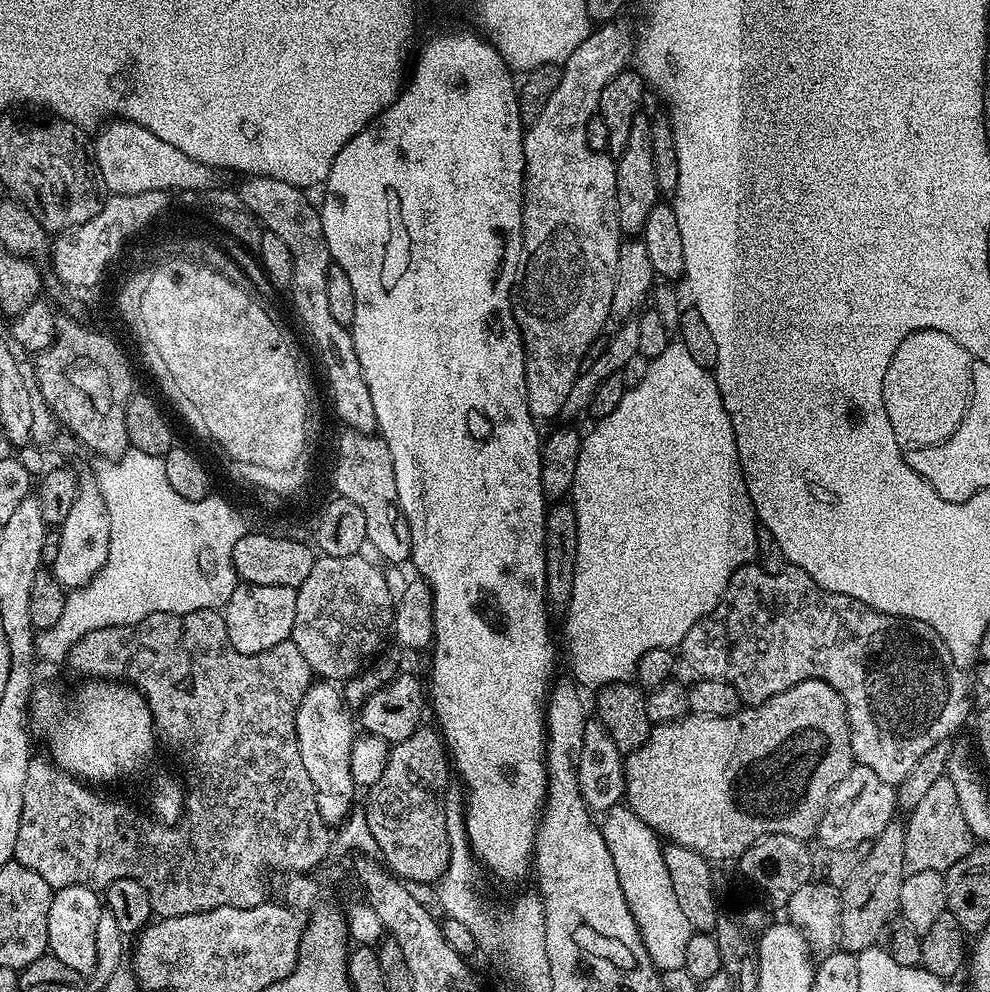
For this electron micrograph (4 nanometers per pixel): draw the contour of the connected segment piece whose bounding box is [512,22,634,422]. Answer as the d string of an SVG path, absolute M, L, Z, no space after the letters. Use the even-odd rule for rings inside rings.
M604 22L599 25L600 28L597 30L589 31L588 35L584 37L584 41L579 44L568 56L567 60L563 61L562 67L560 69L560 81L558 86L554 86L554 94L550 94L550 99L547 100L546 106L542 106L542 114L538 114L538 118L532 124L527 125L526 131L524 133L524 249L520 251L520 266L518 269L518 287L514 292L514 299L512 301L512 313L516 319L516 325L520 328L520 336L524 340L524 373L526 374L526 394L528 395L528 408L532 411L533 417L537 421L543 422L543 420L548 420L551 416L556 416L564 410L564 406L567 402L567 395L570 394L571 387L574 386L576 377L580 375L582 371L582 365L585 363L586 357L589 355L588 347L595 342L600 336L600 331L604 328L604 323L609 323L612 314L612 299L614 298L614 278L616 277L616 271L618 270L618 254L620 253L620 246L622 243L622 233L620 227L618 226L618 210L616 209L616 160L607 154L601 154L590 150L590 146L586 142L586 122L591 116L597 115L598 109L600 107L600 95L602 90L606 86L606 82L610 82L610 78L614 78L619 72L625 71L626 65L624 64L633 57L634 54L634 36L627 32L624 28L619 28L619 23L616 22Z

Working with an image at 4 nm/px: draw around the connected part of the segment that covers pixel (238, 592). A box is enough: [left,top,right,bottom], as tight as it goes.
[222,583,295,654]

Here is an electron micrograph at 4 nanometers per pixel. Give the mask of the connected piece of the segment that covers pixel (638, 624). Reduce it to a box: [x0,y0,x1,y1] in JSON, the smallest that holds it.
[564,342,756,690]

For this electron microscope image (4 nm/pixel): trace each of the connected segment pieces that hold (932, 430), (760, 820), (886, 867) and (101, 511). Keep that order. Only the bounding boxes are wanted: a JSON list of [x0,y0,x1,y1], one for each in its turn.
[[883,329,972,446],[624,680,854,862],[839,822,906,953],[50,479,110,590]]

